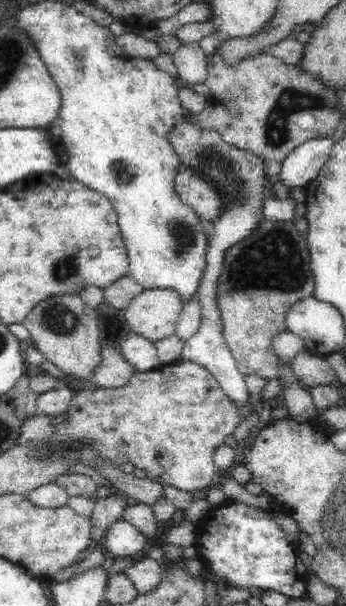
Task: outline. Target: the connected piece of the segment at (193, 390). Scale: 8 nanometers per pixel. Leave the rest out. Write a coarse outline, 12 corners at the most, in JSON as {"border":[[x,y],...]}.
{"border":[[180,360],[74,393],[54,445],[190,493],[243,421]]}

